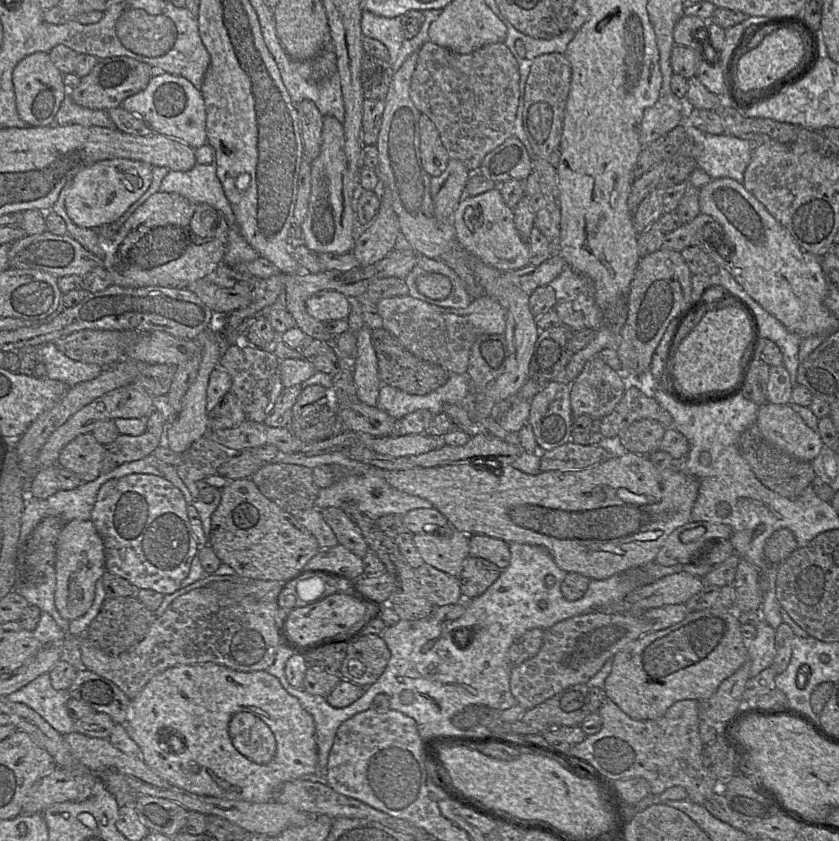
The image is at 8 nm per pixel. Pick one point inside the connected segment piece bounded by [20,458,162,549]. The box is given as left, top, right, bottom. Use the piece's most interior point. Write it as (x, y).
(77, 504)

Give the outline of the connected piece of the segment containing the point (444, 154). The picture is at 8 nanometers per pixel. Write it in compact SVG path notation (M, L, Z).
M424 114L419 119L419 131L422 167L431 177L439 176L450 160L448 152L435 124Z

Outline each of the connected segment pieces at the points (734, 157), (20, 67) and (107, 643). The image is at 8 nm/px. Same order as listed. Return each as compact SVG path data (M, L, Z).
M684 111L682 125L685 128L687 139L691 142L691 157L696 160L697 167L701 168L706 174L708 174L711 179L731 178L743 184L745 170L751 161L751 153L758 144L754 141L740 139L726 133L719 135L705 133L692 126L689 118L684 118Z
M35 52L24 57L13 71L13 86L15 91L16 108L19 117L30 127L48 126L57 114L68 89L63 82L64 74L51 61L49 53Z
M135 596L106 597L99 613L92 620L84 636L96 648L109 656L119 656L139 644L155 621L156 615Z

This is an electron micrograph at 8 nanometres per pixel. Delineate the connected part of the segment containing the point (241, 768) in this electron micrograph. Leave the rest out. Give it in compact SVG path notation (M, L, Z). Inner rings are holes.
M214 663L179 665L169 668L154 676L131 700L124 726L130 738L139 746L141 757L149 768L168 783L197 795L253 803L275 802L276 793L285 783L316 774L318 755L314 720L300 702L282 687L279 680L267 671L239 672Z

